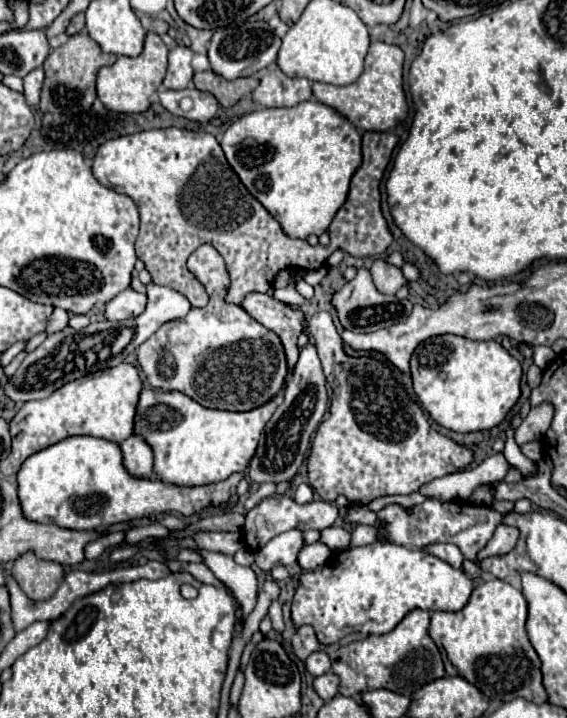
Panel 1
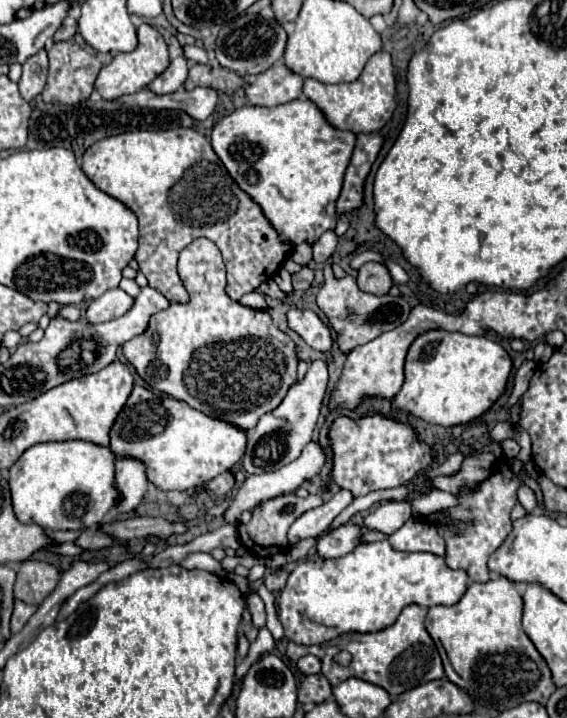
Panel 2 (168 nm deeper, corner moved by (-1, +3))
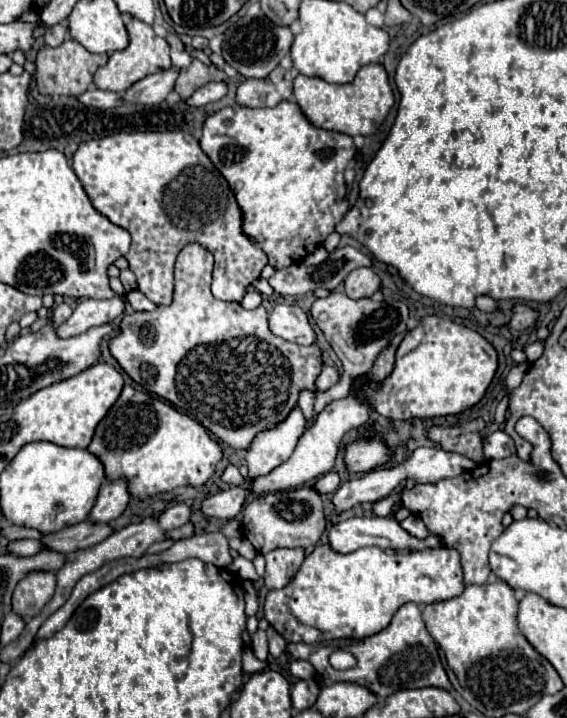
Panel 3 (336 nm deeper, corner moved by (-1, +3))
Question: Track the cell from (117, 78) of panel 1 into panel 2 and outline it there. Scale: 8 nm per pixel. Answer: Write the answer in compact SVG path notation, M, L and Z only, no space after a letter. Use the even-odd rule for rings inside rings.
M141 25L137 29L137 37L139 37L139 45L137 45L135 51L131 51L131 53L117 53L113 57L113 61L99 71L99 77L95 81L95 89L99 91L99 95L103 99L115 101L119 97L133 95L133 93L141 91L143 87L147 87L157 75L161 75L167 69L169 53L167 53L167 43L161 37L161 33L155 27L151 27L151 25Z

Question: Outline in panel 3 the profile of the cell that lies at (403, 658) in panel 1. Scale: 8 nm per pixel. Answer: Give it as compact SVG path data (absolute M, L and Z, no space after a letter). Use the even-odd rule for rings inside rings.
M405 603L397 609L397 613L393 615L393 621L389 627L385 627L383 631L379 631L377 635L365 637L361 641L353 641L347 651L353 653L353 657L357 659L357 665L353 669L347 671L337 671L329 665L329 655L333 653L331 645L325 647L311 647L311 645L303 645L303 643L289 643L287 651L293 659L305 659L315 667L317 675L319 675L319 683L321 685L333 685L339 681L347 681L347 683L357 683L367 687L371 693L375 693L377 697L387 697L399 689L419 689L419 687L439 687L445 691L453 691L447 673L441 665L441 659L437 655L437 647L431 639L431 635L425 629L425 623L421 619L421 609L415 603Z

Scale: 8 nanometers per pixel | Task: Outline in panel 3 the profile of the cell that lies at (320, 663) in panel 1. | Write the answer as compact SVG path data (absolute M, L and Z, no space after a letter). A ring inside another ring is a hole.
M291 661L289 671L291 671L293 677L297 677L297 679L305 679L305 681L313 679L313 673L315 673L315 669L311 667L309 661Z

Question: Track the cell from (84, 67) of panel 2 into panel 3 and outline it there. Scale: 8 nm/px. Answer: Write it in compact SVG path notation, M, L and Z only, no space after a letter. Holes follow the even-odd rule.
M73 39L63 41L59 47L43 47L37 53L35 61L35 79L37 79L37 89L41 95L69 95L77 97L89 89L93 83L93 73L105 65L109 59L107 53L89 53L81 43L75 43Z

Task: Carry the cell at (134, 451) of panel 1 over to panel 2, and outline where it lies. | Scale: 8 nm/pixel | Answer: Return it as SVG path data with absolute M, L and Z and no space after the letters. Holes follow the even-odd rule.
M117 457L115 461L115 485L119 487L123 499L119 503L119 511L131 511L135 509L147 487L149 487L149 479L147 479L147 471L143 461L133 459L133 457Z

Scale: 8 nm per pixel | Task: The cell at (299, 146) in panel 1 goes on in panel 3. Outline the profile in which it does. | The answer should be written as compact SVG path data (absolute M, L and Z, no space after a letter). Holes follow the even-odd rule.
M281 101L271 109L249 109L241 105L225 107L205 119L199 143L235 193L243 213L243 235L265 251L269 265L275 271L301 263L305 255L323 245L349 209L343 171L357 153L355 143L345 133L313 127L295 101Z

